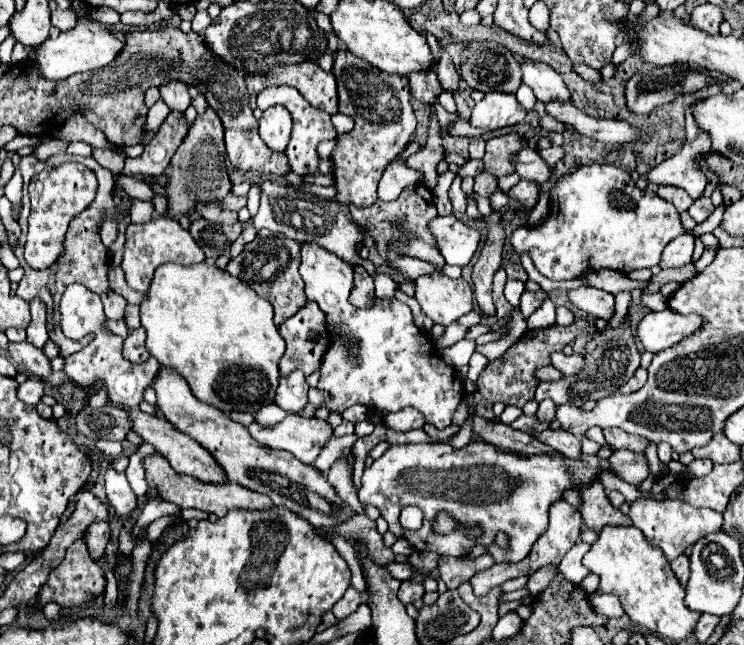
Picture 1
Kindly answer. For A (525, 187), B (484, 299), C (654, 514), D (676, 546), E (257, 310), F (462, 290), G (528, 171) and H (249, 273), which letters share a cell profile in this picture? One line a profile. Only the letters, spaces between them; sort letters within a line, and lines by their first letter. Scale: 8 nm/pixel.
A
B
C D
E
F
G
H

